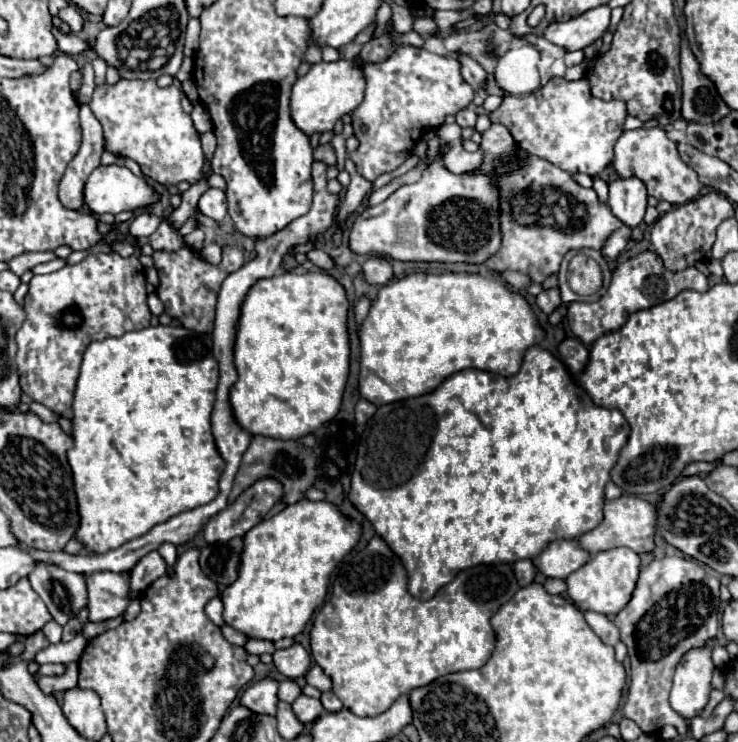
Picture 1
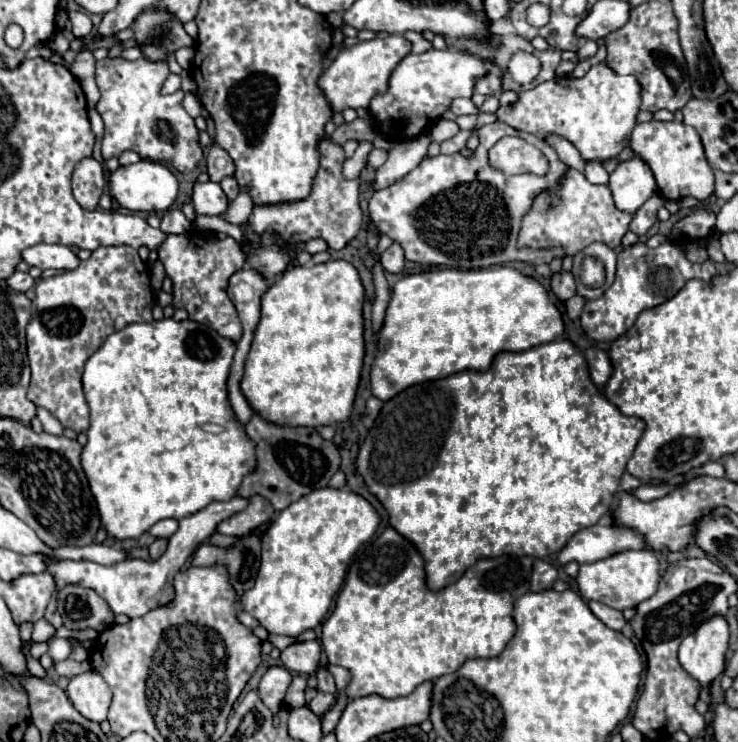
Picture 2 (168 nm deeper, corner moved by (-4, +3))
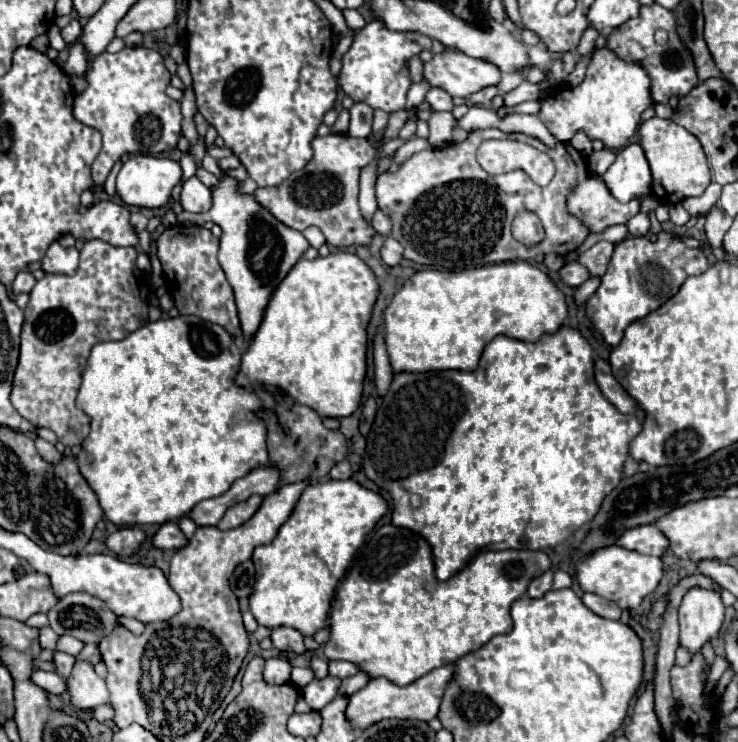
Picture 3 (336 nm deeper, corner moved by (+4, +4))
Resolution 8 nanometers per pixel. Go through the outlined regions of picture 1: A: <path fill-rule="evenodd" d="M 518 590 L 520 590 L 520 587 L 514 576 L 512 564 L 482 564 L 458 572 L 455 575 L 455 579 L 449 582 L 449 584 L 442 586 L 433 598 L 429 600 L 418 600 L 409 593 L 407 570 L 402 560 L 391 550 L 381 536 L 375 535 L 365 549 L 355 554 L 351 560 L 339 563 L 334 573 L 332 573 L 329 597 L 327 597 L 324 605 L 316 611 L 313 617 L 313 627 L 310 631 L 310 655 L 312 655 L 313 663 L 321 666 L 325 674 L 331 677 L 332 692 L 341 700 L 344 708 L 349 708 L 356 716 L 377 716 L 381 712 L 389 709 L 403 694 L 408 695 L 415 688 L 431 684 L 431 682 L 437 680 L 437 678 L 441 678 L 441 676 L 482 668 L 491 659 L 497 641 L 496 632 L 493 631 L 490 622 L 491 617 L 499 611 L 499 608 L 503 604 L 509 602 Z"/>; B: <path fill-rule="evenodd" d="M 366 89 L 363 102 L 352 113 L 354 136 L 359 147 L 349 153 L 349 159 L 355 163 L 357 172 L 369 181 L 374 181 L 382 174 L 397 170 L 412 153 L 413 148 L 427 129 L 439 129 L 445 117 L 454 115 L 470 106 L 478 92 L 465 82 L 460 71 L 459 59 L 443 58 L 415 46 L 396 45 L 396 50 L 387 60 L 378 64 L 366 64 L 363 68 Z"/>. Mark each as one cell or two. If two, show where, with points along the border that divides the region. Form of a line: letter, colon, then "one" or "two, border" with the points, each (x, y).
A: one
B: one

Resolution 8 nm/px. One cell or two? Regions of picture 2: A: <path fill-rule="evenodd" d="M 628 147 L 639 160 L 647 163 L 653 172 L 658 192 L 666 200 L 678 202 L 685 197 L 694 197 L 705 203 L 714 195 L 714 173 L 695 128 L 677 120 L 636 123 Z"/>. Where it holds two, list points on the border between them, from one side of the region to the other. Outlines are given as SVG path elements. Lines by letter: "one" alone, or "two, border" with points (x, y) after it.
A: one

